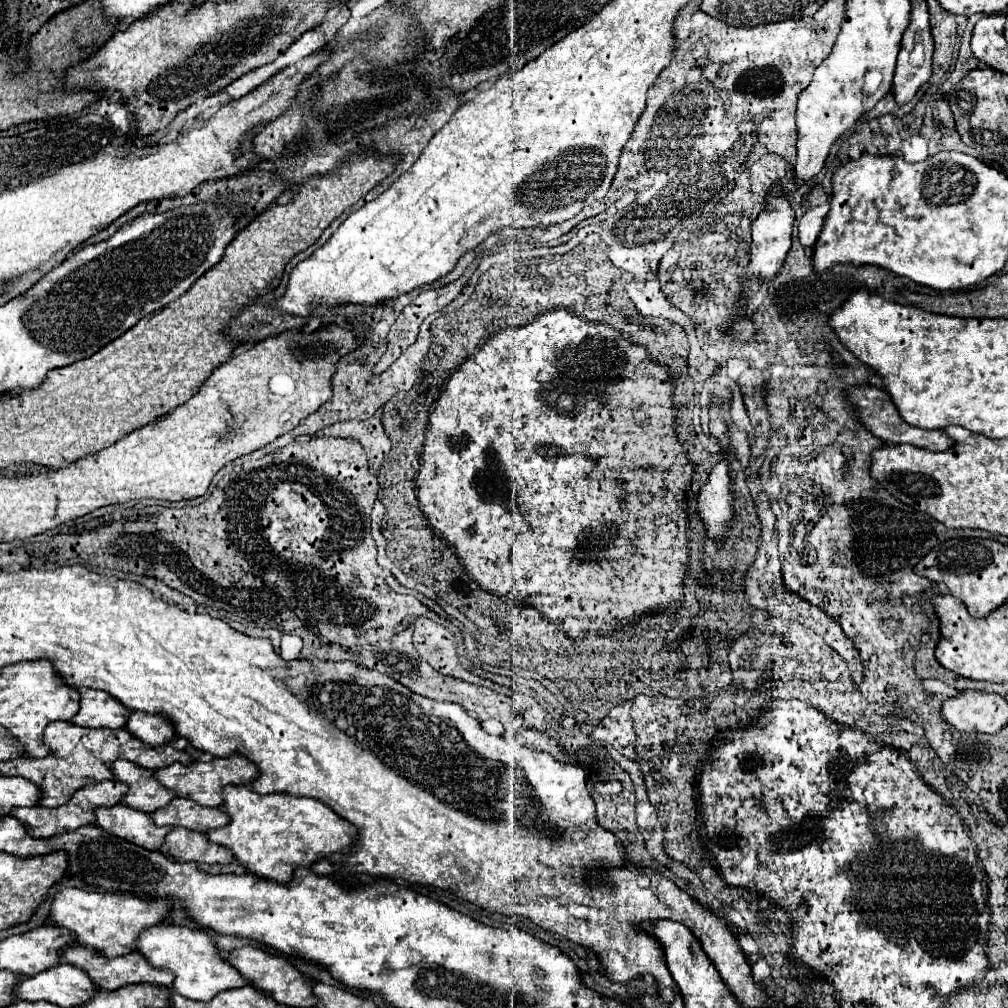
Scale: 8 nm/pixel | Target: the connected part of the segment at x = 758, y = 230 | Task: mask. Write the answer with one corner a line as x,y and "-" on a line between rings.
774,188
766,200
766,212
762,212
752,222
750,264
746,268
746,274
772,278
782,270
782,262
784,262
784,258
790,250
790,244
792,244
792,222
794,222
794,212
790,208
790,202
784,198
784,192
780,188

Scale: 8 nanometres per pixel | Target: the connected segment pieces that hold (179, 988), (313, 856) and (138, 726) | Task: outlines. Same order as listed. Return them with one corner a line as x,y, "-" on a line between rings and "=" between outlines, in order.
160,924
150,930
144,930
138,938
138,952
154,966
154,968
168,968
176,974
172,988
190,1000
208,1002
222,990
242,988
252,984
244,978
236,968
232,968
226,958
222,958
218,944
208,936
206,930
186,928
186,926
170,926
=
226,786
222,796
224,812
230,816
230,824
210,830
208,838
216,844
228,846
236,860
244,864
248,872
260,878
290,882
292,872
298,866
310,868
330,854
348,852
358,836
358,830
350,822
314,798
254,794
254,790
248,786
=
132,712
126,730
134,736
138,736
144,744
150,746
160,746
168,744
170,740
176,738
174,724
170,718
162,714
148,714
148,712

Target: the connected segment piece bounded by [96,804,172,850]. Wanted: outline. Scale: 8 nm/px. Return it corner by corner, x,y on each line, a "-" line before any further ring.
122,804
114,808
98,808
96,818
98,826
106,832
150,850
160,850
160,846
164,844
164,836
172,830
166,826
158,828
150,814

